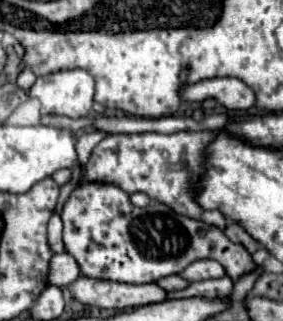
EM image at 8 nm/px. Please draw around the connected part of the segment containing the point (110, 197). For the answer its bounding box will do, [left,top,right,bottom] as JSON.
[61,181,255,285]

